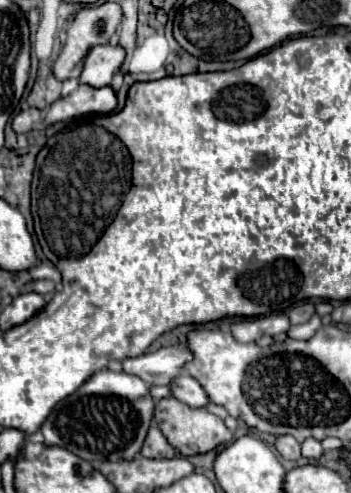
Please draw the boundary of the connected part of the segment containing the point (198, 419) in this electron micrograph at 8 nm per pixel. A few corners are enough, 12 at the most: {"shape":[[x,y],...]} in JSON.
{"shape":[[174,397],[154,421],[182,457],[212,451],[232,433],[220,417]]}

